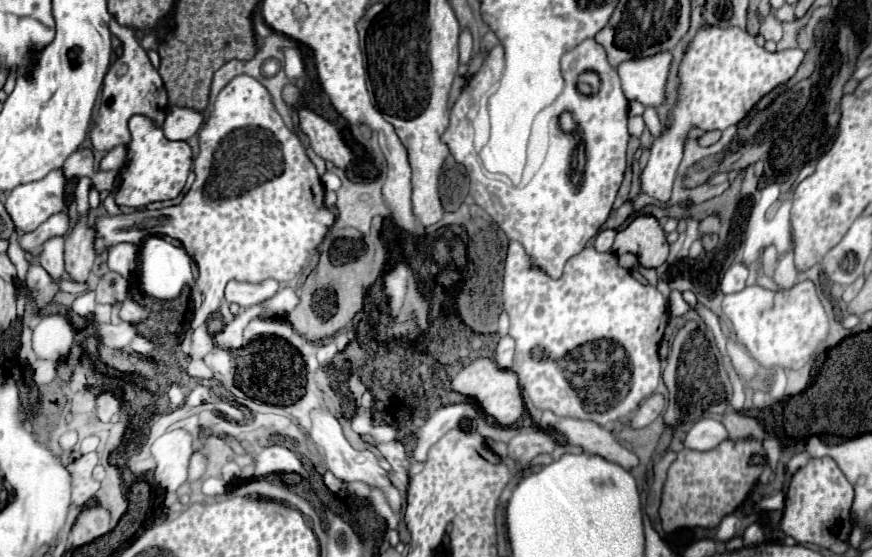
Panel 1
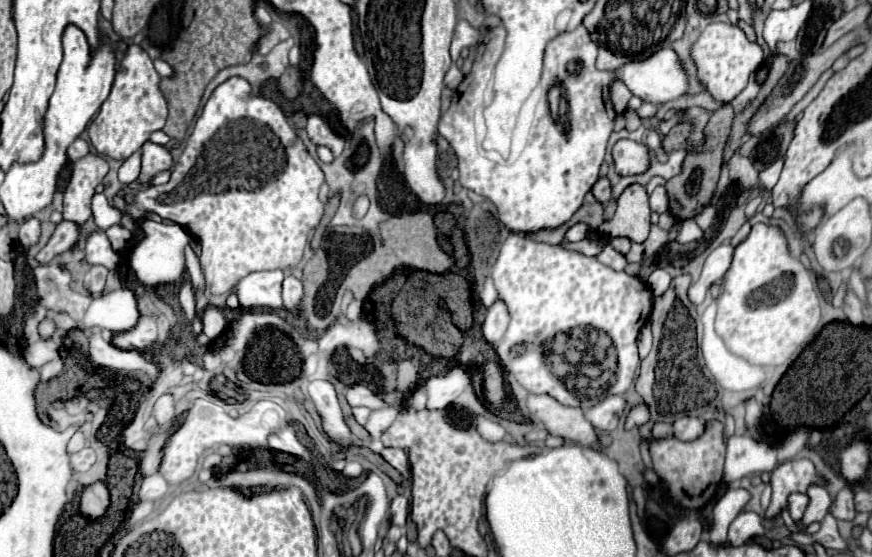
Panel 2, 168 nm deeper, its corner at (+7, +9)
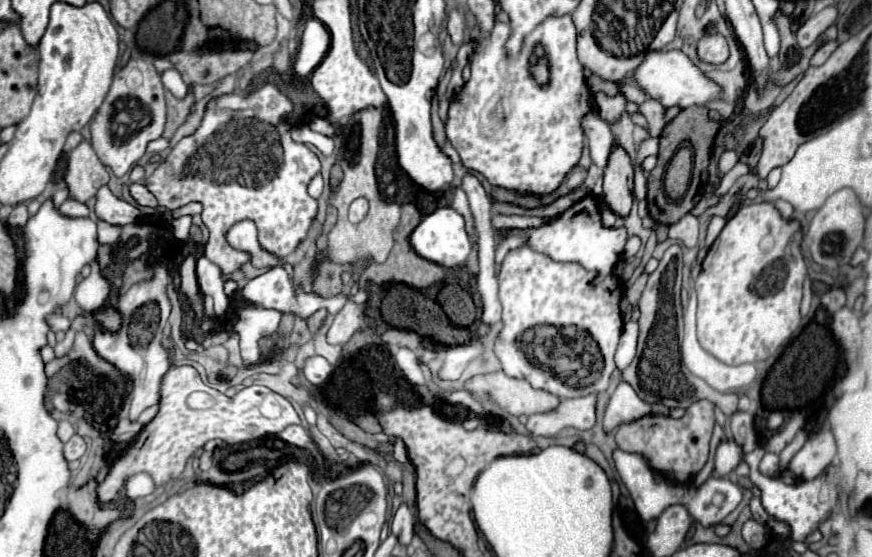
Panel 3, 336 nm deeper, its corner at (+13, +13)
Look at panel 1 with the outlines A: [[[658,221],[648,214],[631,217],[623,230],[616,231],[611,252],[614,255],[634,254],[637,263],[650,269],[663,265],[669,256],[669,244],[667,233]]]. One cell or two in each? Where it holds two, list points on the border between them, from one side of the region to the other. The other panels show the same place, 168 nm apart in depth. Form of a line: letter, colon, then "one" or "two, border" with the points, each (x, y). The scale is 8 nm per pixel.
A: one

